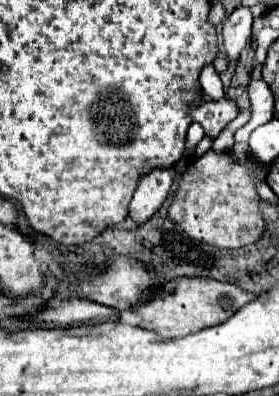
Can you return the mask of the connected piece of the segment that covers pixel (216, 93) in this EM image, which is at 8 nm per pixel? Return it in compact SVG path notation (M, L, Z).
M211 64L207 68L203 68L203 72L201 72L201 86L203 86L203 92L207 96L211 96L213 100L221 100L225 96L223 84L221 84L221 80Z

